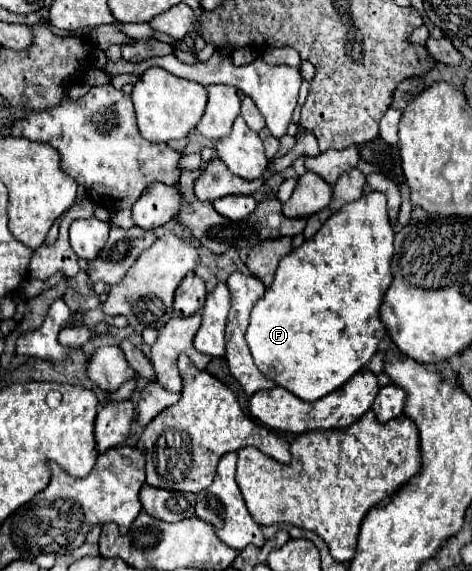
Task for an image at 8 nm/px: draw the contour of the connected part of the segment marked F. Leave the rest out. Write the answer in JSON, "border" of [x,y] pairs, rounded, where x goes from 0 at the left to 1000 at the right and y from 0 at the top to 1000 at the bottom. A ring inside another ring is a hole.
{"border":[[[788,335],[729,359],[640,433],[593,454],[585,485],[530,548],[521,601],[559,660],[610,681],[640,702],[669,702],[737,671],[797,618],[818,576],[805,569],[805,531],[831,496],[826,450],[835,405],[818,373],[814,338]]]}

